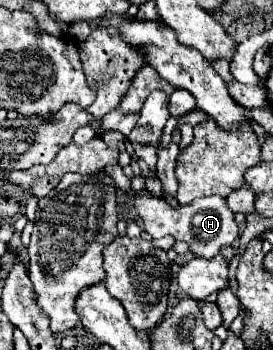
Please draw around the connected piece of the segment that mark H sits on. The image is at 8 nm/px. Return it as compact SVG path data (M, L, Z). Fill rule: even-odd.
M140 192L140 194L136 194L134 206L136 206L138 216L144 222L144 230L152 238L172 236L174 240L182 240L190 246L190 252L194 252L196 256L206 258L206 260L220 254L222 246L234 246L234 242L238 242L238 238L240 238L240 230L234 222L234 214L228 210L226 200L220 196L198 198L186 206L174 208L164 198L156 198L148 192Z

